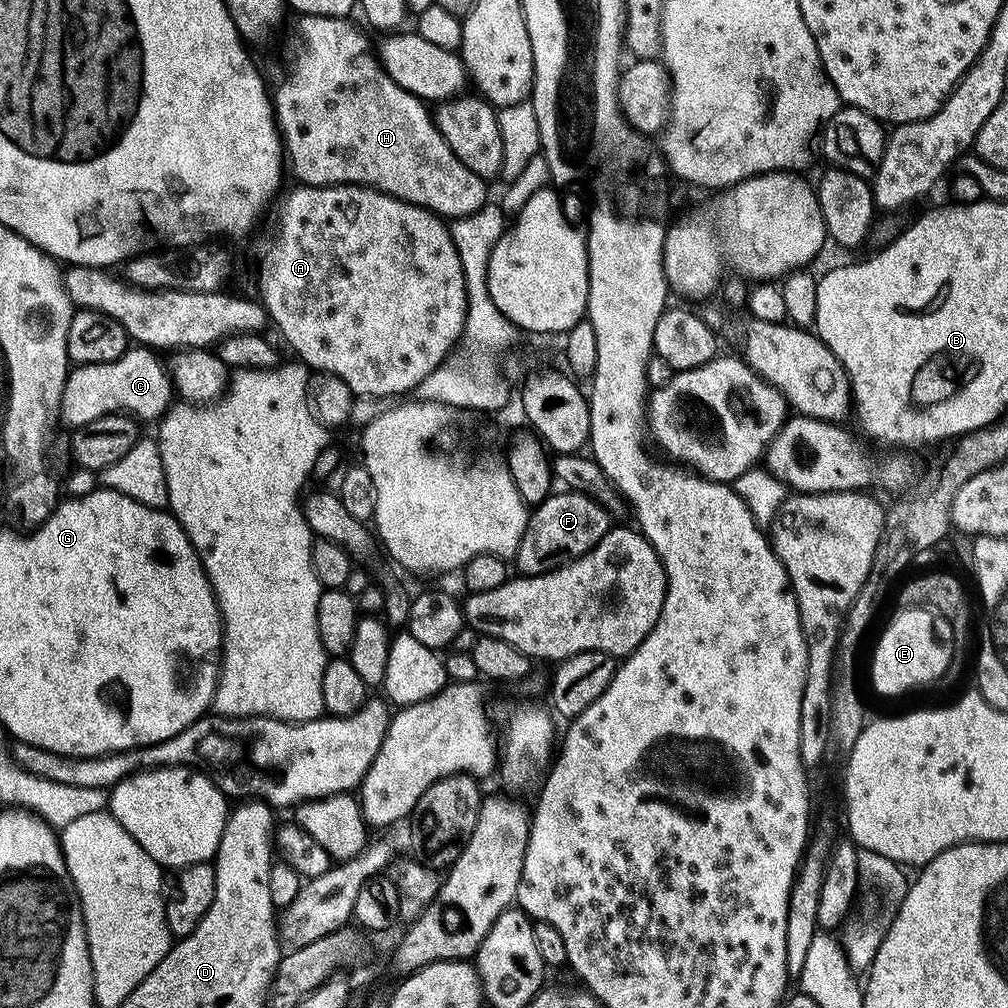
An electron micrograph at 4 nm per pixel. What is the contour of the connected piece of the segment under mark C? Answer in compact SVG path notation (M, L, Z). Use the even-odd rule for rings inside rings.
M129 346L121 356L115 360L98 362L97 364L82 364L73 367L68 373L62 398L60 399L60 411L58 413L61 421L65 420L69 424L69 429L75 430L86 426L95 419L102 419L103 416L119 414L118 412L133 412L136 416L141 416L144 420L159 421L161 417L169 411L174 397L174 380L169 369L159 360L157 353L149 347Z

